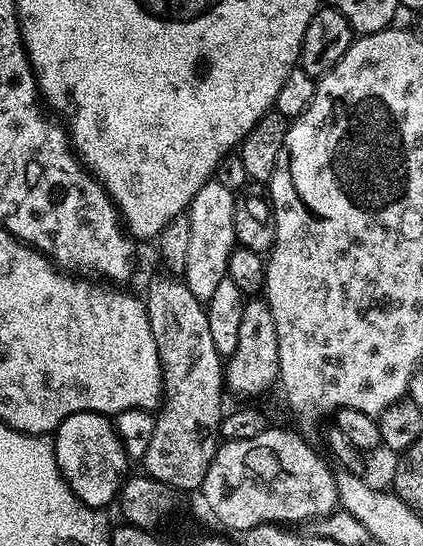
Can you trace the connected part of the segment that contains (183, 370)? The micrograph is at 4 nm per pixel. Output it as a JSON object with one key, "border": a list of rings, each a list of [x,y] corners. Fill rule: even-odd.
{"border":[[[163,275],[149,282],[146,295],[150,334],[154,334],[154,346],[158,346],[162,366],[164,398],[155,413],[154,438],[150,438],[142,467],[158,482],[184,493],[195,488],[197,491],[203,485],[218,447],[222,419],[220,395],[226,392],[225,361],[214,350],[207,307],[190,294],[183,279]]]}

